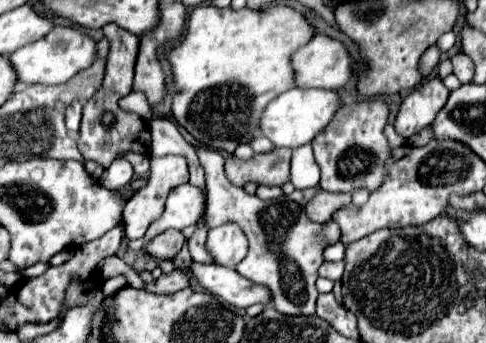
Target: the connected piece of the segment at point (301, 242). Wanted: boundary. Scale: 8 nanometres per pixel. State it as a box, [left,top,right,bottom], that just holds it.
[196,148,340,316]

